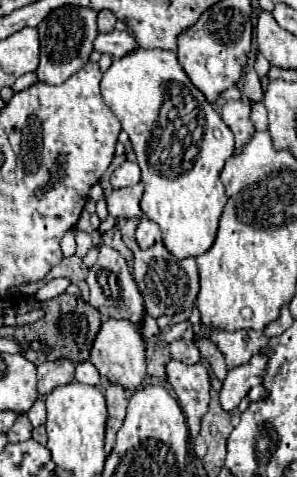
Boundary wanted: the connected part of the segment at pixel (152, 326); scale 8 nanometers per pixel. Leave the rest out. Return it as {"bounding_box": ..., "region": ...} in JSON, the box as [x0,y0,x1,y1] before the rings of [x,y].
{"bounding_box":[141,313,159,339],"region":[[[145,313],[145,315],[143,315],[143,321],[141,321],[141,323],[143,323],[143,327],[141,327],[141,333],[143,333],[147,339],[159,333],[159,327],[157,327],[155,319],[153,319],[149,313]]]}

